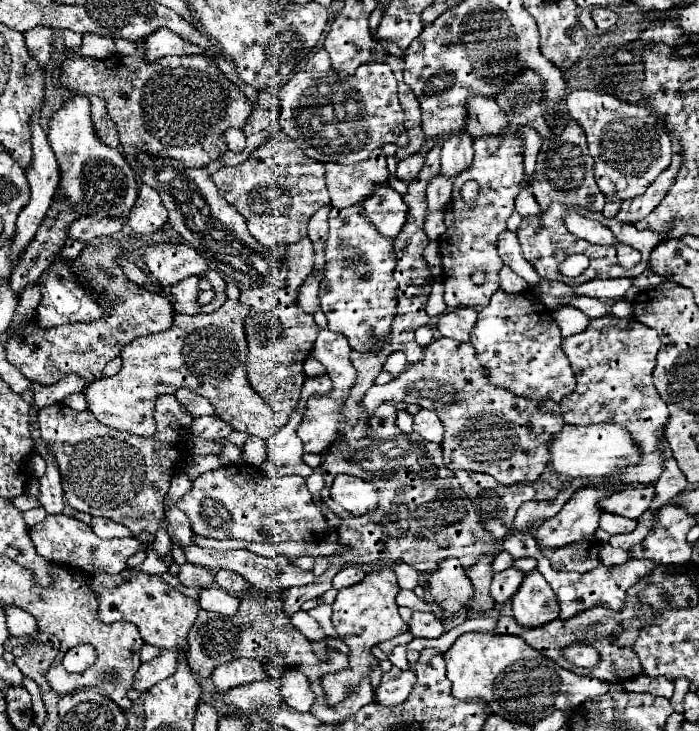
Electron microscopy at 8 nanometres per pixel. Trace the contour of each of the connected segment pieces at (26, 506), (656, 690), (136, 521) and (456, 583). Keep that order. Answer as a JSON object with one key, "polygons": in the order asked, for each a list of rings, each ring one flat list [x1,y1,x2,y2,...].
{"polygons":[[[24,494,24,496,16,498,16,500,12,500,12,504,14,504,18,510,22,510,22,512,26,512,26,510,30,510,30,508,38,508,38,506,40,506,40,502,38,502,36,498,28,496,28,494]],[[640,676,640,692,648,692,654,696,662,696,662,698,672,698,674,684,670,684,668,680,650,680,648,676]],[[160,396,156,400,154,419,156,434,146,437,98,424,88,410,78,412,66,404,50,404,38,412,42,440,56,456,64,496,74,510,90,516,106,516,130,528,132,534,142,530,154,534,158,530,170,480,190,452,192,416,176,404,174,396]],[[454,558,442,560,436,572,426,578,424,586,432,600,450,616,468,610,468,604,474,598,474,586,460,562]]]}

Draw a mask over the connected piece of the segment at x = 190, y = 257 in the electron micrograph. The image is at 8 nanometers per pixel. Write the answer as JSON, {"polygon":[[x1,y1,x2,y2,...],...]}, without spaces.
{"polygon":[[178,242,150,244,144,248,142,258,154,280,164,288,174,286,192,274,202,274,208,270,206,260,194,248]]}

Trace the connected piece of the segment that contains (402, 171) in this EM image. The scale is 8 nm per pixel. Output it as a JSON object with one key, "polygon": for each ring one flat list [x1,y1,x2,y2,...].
{"polygon":[[412,154,412,156,408,156,408,158,404,158,404,160,400,160,398,162,398,178,402,180,402,182,406,182,406,184,410,184,414,178,416,178,416,174,418,174,418,170,424,166,424,156,420,156,420,154]]}

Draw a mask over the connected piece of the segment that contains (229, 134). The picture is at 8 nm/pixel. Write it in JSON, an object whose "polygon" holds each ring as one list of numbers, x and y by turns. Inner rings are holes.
{"polygon":[[234,128,226,130,224,140,226,140,226,146,230,152,238,154,238,152,244,152,244,148,246,148,246,136,242,130,234,130]]}

